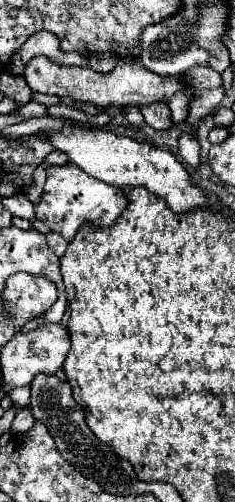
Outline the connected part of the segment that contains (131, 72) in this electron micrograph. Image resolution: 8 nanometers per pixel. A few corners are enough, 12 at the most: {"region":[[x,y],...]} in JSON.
{"region":[[33,57],[23,71],[35,93],[95,107],[165,99],[187,119],[181,77],[145,73],[139,59],[107,73]]}

